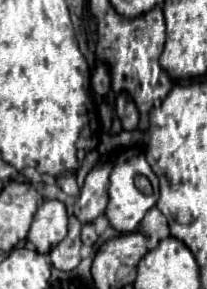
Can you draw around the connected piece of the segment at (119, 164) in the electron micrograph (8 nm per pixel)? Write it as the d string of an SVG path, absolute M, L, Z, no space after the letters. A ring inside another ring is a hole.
M130 147L126 149L114 163L114 169L112 169L112 175L110 175L110 189L108 189L108 207L106 207L106 217L110 221L110 225L120 231L120 233L130 233L138 227L138 223L142 221L142 217L146 215L148 209L152 209L158 201L158 177L154 175L154 171L150 169L150 165L146 163L146 157L144 157L144 151L142 147ZM136 175L146 175L154 187L154 195L144 195L136 189L134 185L134 177Z

